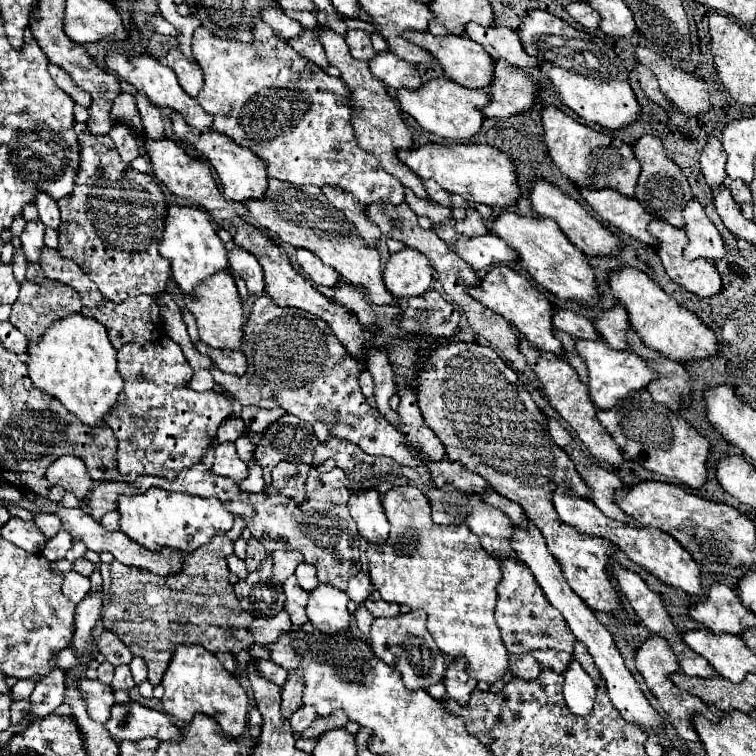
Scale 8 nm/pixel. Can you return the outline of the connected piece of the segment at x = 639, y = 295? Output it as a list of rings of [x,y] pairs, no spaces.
[[[623,266],[619,270],[611,270],[607,282],[609,282],[611,294],[627,310],[629,324],[639,334],[645,346],[655,348],[667,358],[677,362],[697,360],[697,358],[713,356],[717,352],[715,334],[693,312],[689,312],[677,300],[665,294],[645,272],[631,266]]]

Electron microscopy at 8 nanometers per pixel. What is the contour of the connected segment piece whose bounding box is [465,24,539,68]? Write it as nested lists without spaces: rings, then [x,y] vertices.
[[[467,24],[465,28],[465,34],[475,40],[477,44],[483,46],[483,50],[493,58],[493,60],[507,60],[509,64],[517,66],[517,68],[533,68],[539,64],[537,58],[529,56],[521,42],[519,42],[519,36],[515,30],[509,30],[509,28],[497,28],[497,26],[477,26],[477,24]]]

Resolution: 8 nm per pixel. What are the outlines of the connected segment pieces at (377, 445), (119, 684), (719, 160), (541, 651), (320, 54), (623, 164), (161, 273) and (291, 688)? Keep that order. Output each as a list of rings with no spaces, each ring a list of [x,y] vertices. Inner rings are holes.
[[[261,294],[255,298],[251,316],[245,324],[243,352],[247,356],[245,376],[224,373],[215,364],[209,368],[214,382],[235,396],[243,406],[281,406],[285,412],[295,414],[309,424],[323,420],[327,426],[333,426],[335,418],[339,418],[333,426],[333,434],[337,438],[357,444],[367,454],[393,458],[397,464],[419,464],[421,456],[409,452],[397,428],[371,408],[367,398],[361,394],[359,374],[365,364],[349,356],[347,348],[337,340],[337,336],[333,336],[329,324],[321,318],[299,308],[281,308],[271,300],[271,296]]]
[[[127,664],[117,666],[115,668],[113,682],[111,682],[111,688],[115,688],[115,690],[131,690],[133,686],[135,686],[135,682],[133,682],[133,676],[131,676],[129,666]]]
[[[711,138],[701,152],[701,170],[703,170],[703,176],[705,176],[707,184],[711,186],[711,190],[721,188],[723,180],[727,178],[725,160],[727,160],[727,156],[725,156],[721,142],[717,138]]]
[[[503,560],[501,570],[503,570],[503,580],[497,586],[499,600],[495,608],[495,620],[501,630],[507,652],[531,654],[533,658],[537,658],[541,670],[553,670],[557,674],[563,674],[569,668],[573,654],[565,650],[557,650],[557,646],[575,646],[577,638],[571,634],[561,612],[549,604],[547,596],[543,594],[537,580],[533,580],[533,574],[525,568],[525,564],[517,560]]]
[[[311,30],[303,32],[299,38],[289,40],[289,46],[299,52],[303,58],[307,58],[311,64],[319,66],[319,68],[327,68],[329,60],[325,54],[325,48],[319,44],[319,40],[315,40],[315,34]]]
[[[547,106],[543,110],[543,130],[545,130],[545,144],[549,148],[553,162],[571,182],[589,190],[613,188],[629,198],[635,194],[635,184],[641,168],[629,144],[573,120],[555,106]]]
[[[75,124],[81,144],[81,164],[73,194],[59,200],[59,252],[75,260],[97,288],[115,304],[139,296],[159,296],[167,288],[171,264],[159,254],[169,208],[167,194],[151,174],[139,174],[123,164],[109,136],[93,136],[87,124]]]
[[[301,672],[289,674],[289,678],[283,686],[283,702],[281,702],[281,712],[285,718],[289,718],[301,706],[301,692],[303,692]]]

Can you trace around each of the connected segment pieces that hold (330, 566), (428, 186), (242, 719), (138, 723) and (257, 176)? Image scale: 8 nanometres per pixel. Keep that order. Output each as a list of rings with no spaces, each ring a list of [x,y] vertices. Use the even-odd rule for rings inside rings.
[[[281,462],[271,472],[271,486],[259,494],[245,494],[235,490],[235,482],[229,478],[215,476],[205,464],[195,464],[193,468],[179,474],[175,480],[155,478],[155,476],[141,476],[133,484],[129,482],[105,482],[91,490],[87,500],[91,508],[91,518],[101,520],[107,512],[115,510],[117,496],[125,494],[131,496],[139,488],[147,490],[151,486],[161,486],[173,492],[189,492],[197,496],[217,496],[225,508],[233,514],[239,514],[247,520],[247,528],[251,530],[253,538],[263,542],[267,552],[273,550],[299,550],[311,566],[317,568],[319,582],[329,582],[339,590],[347,588],[349,578],[361,572],[359,562],[359,536],[353,524],[353,518],[347,510],[347,500],[351,496],[347,488],[347,480],[341,468],[335,468],[327,474],[321,474],[315,466],[305,464],[289,464]]]
[[[422,180],[427,194],[429,194],[429,200],[435,202],[435,204],[441,204],[441,206],[449,206],[451,208],[451,200],[449,200],[449,192],[445,192],[439,184],[435,184],[433,180]]]
[[[181,644],[169,662],[169,668],[163,676],[163,686],[165,686],[163,710],[173,718],[181,722],[189,722],[195,716],[195,712],[215,716],[225,738],[239,738],[241,732],[245,730],[247,710],[249,710],[247,694],[237,682],[237,678],[231,676],[219,664],[215,654],[211,654],[209,650],[201,646]]]
[[[139,702],[113,704],[111,716],[105,722],[105,728],[113,736],[115,742],[123,740],[181,740],[181,728],[175,726],[173,718],[165,716],[159,710],[151,710],[141,706]]]
[[[171,112],[171,124],[175,128],[175,134],[179,138],[187,140],[191,144],[191,148],[195,148],[199,154],[203,154],[209,160],[209,164],[215,168],[215,172],[217,172],[217,176],[223,184],[225,198],[245,202],[245,200],[263,196],[263,192],[267,188],[265,162],[261,162],[253,152],[249,152],[249,148],[243,148],[243,146],[235,144],[233,140],[229,140],[229,136],[221,136],[221,132],[215,132],[215,130],[197,132],[197,130],[189,128],[179,112]]]

